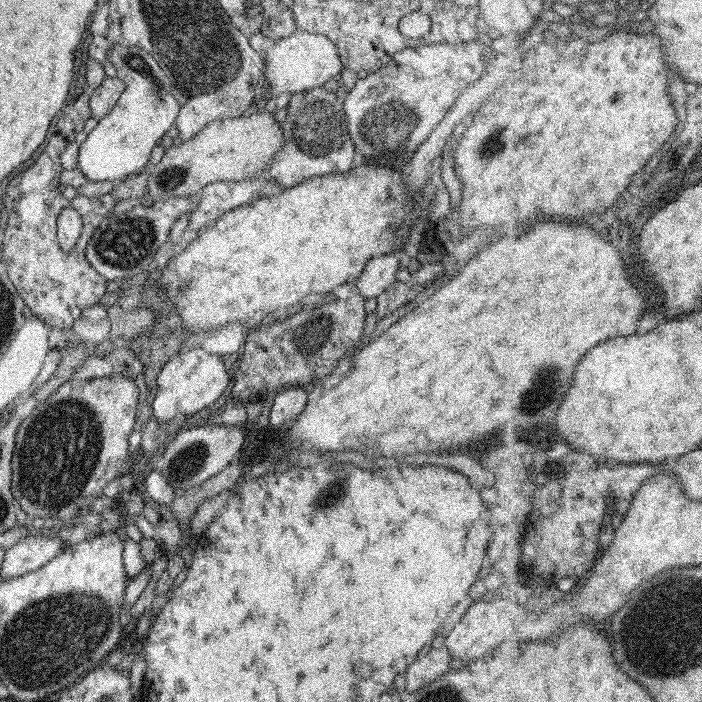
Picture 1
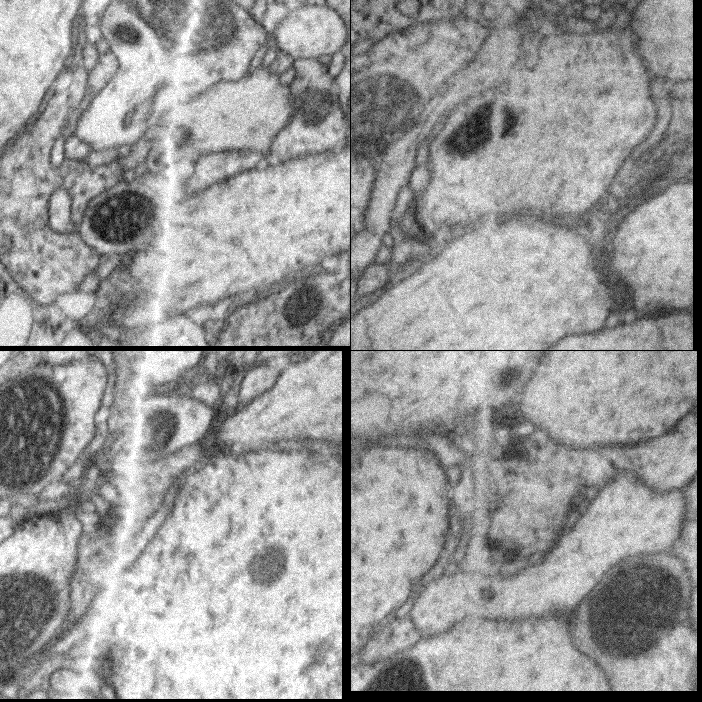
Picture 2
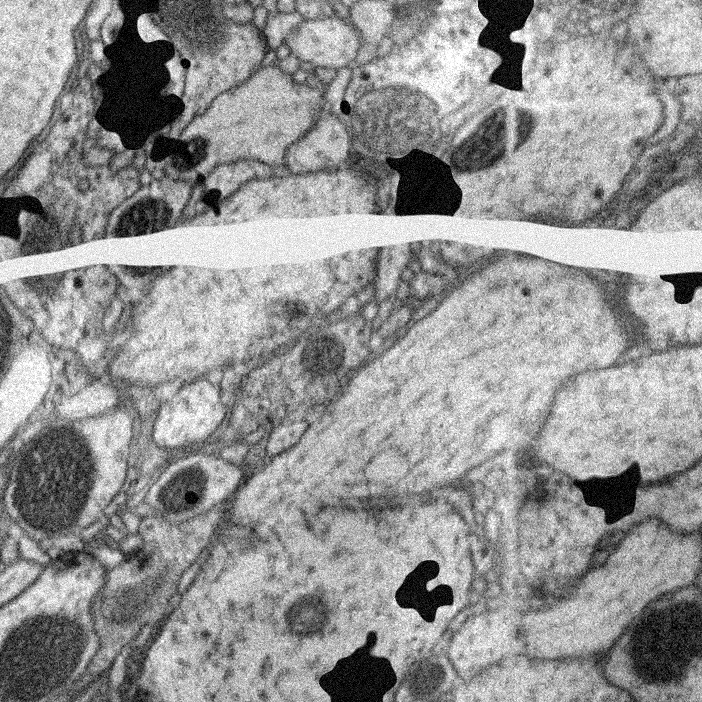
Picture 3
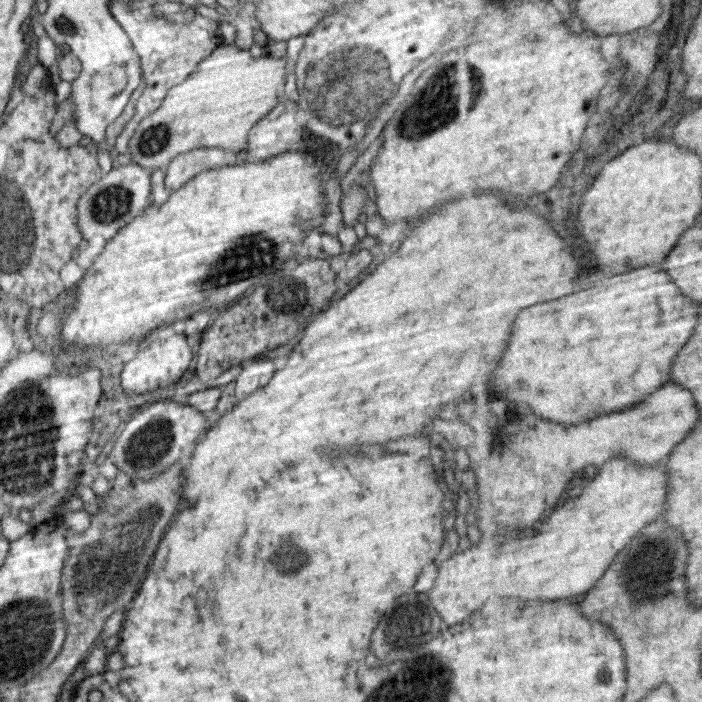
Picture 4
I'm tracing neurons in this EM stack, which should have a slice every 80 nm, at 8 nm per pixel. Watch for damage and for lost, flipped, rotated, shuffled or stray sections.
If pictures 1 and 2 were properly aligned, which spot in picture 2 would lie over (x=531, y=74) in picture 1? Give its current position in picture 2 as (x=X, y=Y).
(x=521, y=60)

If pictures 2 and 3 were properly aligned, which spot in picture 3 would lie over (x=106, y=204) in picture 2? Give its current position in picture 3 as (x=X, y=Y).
(x=118, y=217)

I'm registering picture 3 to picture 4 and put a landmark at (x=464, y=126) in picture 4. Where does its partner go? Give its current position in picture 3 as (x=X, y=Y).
(x=509, y=167)

